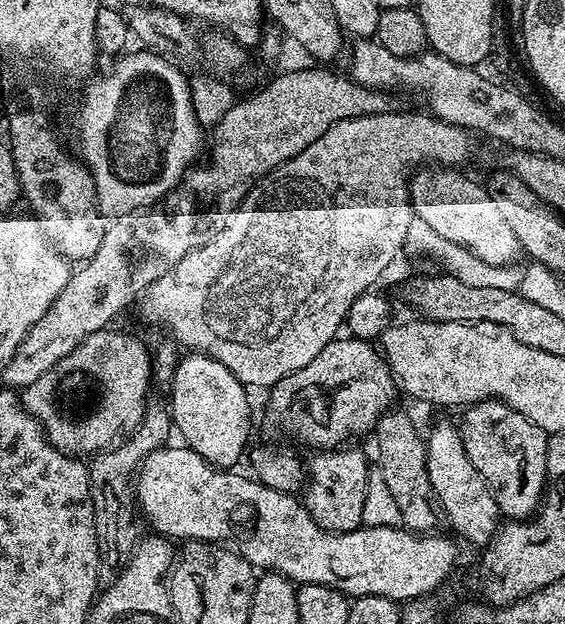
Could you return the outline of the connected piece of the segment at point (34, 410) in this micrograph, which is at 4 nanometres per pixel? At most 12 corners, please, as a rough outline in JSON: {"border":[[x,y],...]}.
{"border":[[86,337],[22,406],[64,455],[95,457],[142,421],[153,356]]}

